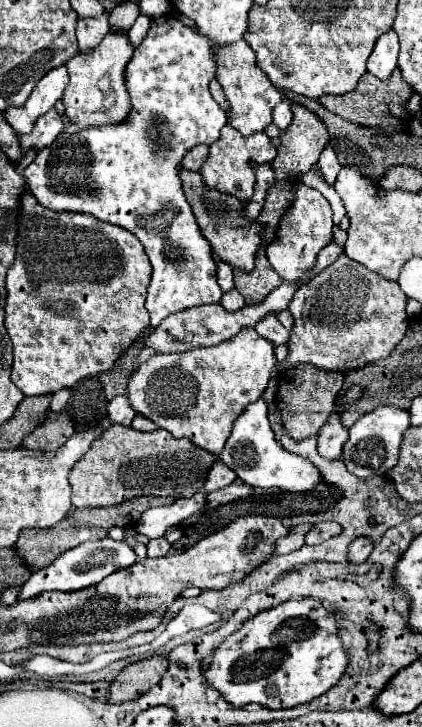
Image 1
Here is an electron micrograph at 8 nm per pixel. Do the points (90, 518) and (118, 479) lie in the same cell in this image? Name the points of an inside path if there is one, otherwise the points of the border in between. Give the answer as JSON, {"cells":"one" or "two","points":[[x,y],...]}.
{"cells":"two","points":[[74,508],[86,509],[89,507],[117,506],[122,505],[124,502],[130,501],[131,499],[139,498],[140,496],[172,497],[175,499]]}

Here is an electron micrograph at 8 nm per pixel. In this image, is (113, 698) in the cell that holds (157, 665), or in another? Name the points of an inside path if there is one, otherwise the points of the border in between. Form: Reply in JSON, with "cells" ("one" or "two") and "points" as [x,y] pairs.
{"cells":"one","points":[[149,670]]}

